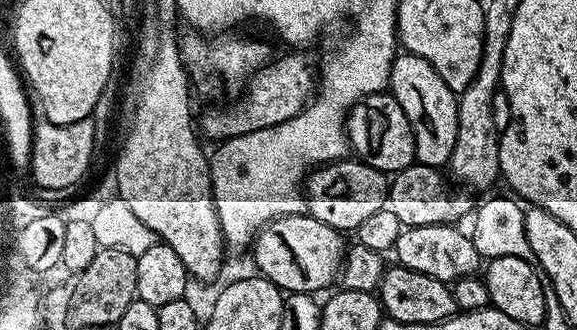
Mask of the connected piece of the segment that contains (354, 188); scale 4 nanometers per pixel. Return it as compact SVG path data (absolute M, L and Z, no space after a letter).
M340 160L332 166L314 167L308 173L305 179L305 210L340 232L355 232L364 220L369 220L369 216L385 209L388 193L389 178L383 171L367 162Z

